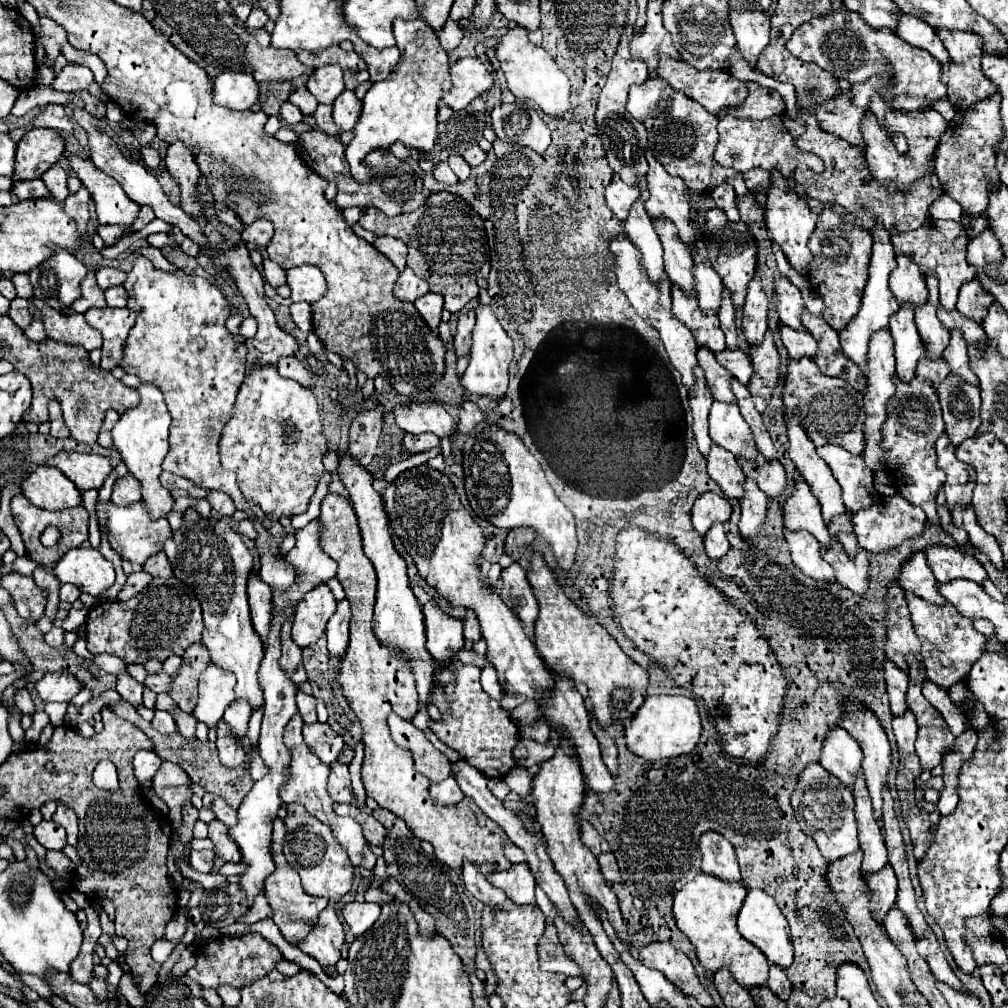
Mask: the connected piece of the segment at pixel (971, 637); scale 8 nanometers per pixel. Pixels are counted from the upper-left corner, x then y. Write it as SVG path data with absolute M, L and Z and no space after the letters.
M906 593L906 603L912 615L914 631L922 641L922 655L924 655L928 679L942 689L950 689L954 683L964 681L976 659L980 659L982 653L986 651L986 643L988 643L986 637L976 633L972 621L960 615L952 605L938 607L934 603L916 597L914 593Z

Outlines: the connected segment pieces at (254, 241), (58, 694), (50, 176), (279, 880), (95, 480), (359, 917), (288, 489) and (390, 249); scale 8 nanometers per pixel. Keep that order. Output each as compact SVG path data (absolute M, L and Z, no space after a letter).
M258 219L254 221L250 227L242 229L242 241L248 245L256 245L256 247L266 247L272 239L272 223L266 219Z
M46 673L40 681L36 681L38 697L44 703L48 703L48 701L66 701L68 703L80 689L82 689L82 683L68 673Z
M56 163L52 165L44 175L42 175L42 181L46 183L48 191L52 193L52 197L56 197L58 201L64 201L66 195L68 195L68 187L66 187L66 171Z
M276 819L274 821L274 833L272 833L272 857L274 857L274 863L276 863L276 871L266 879L266 893L264 895L266 895L268 905L272 909L272 919L280 927L284 939L290 945L298 947L298 943L312 931L312 925L318 919L318 913L328 905L328 899L326 897L312 897L302 889L300 875L296 873L296 869L292 869L286 863L286 859L282 855L284 835L286 835L286 825L280 819Z
M58 453L48 461L48 465L58 467L80 491L100 489L106 477L114 471L116 463L102 455L80 455L80 453Z
M366 901L364 903L348 903L342 909L342 917L346 919L354 937L360 937L360 933L366 933L380 917L380 905L366 903Z
M254 365L252 373L244 379L236 397L232 417L228 419L220 437L222 467L238 475L238 485L244 497L258 505L266 515L294 517L308 509L310 497L324 473L322 459L326 455L326 437L322 433L322 421L318 415L318 403L308 387L302 387L294 379L284 379L272 365Z
M376 237L376 241L372 243L374 249L378 249L382 255L386 255L398 271L402 271L406 267L406 255L408 255L408 247L394 237Z

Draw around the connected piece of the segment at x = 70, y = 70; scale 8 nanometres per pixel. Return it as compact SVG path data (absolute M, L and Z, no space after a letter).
M66 63L66 67L56 75L52 87L56 91L74 91L76 93L76 91L88 89L92 81L94 81L94 75L88 67Z

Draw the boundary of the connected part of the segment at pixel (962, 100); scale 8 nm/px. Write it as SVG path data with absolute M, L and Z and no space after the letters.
M938 29L936 33L950 53L950 63L942 67L942 79L948 85L948 101L954 107L972 107L974 103L992 97L996 93L996 87L984 77L980 69L980 59L982 59L980 37L966 31L948 31L948 29Z

